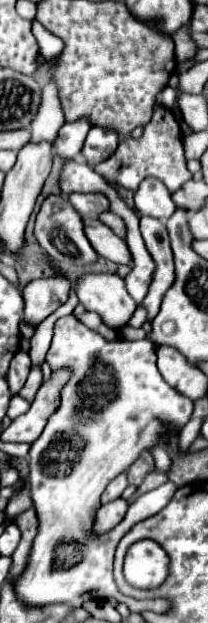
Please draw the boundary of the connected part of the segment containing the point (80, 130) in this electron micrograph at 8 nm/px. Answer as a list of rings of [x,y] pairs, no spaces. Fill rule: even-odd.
[[[79,119],[79,121],[73,121],[73,123],[65,123],[55,141],[53,141],[53,151],[55,155],[63,157],[63,159],[73,159],[79,155],[81,147],[83,147],[83,141],[85,141],[85,135],[87,131],[91,129],[91,123],[85,121],[85,119]]]

